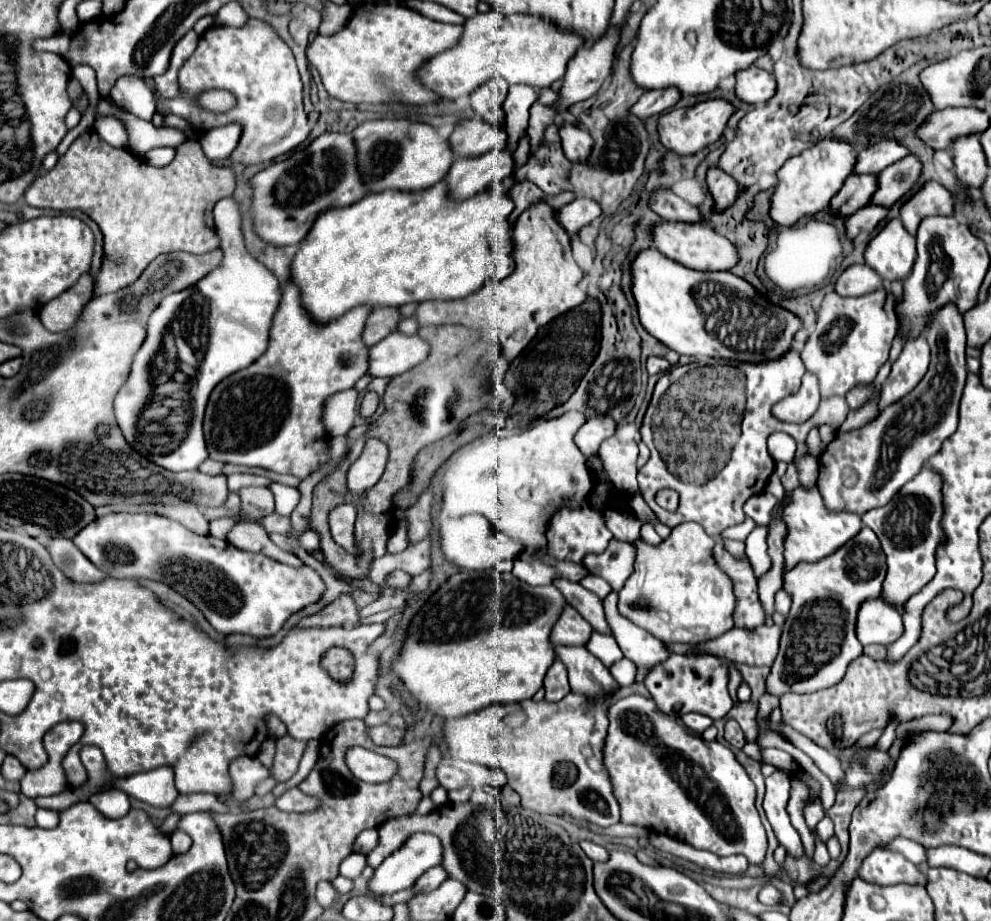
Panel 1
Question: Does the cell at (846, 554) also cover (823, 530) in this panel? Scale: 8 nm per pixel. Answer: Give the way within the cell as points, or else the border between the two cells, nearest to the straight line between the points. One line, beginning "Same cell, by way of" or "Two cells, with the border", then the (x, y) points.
Two cells, with the border (815, 562), (820, 561), (823, 557), (831, 556), (831, 553), (834, 553), (841, 545), (850, 541), (861, 530)

